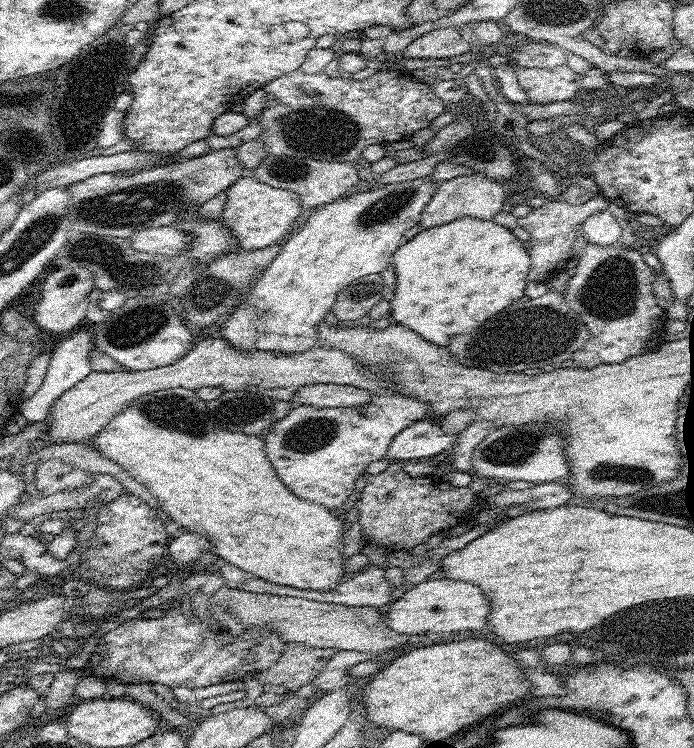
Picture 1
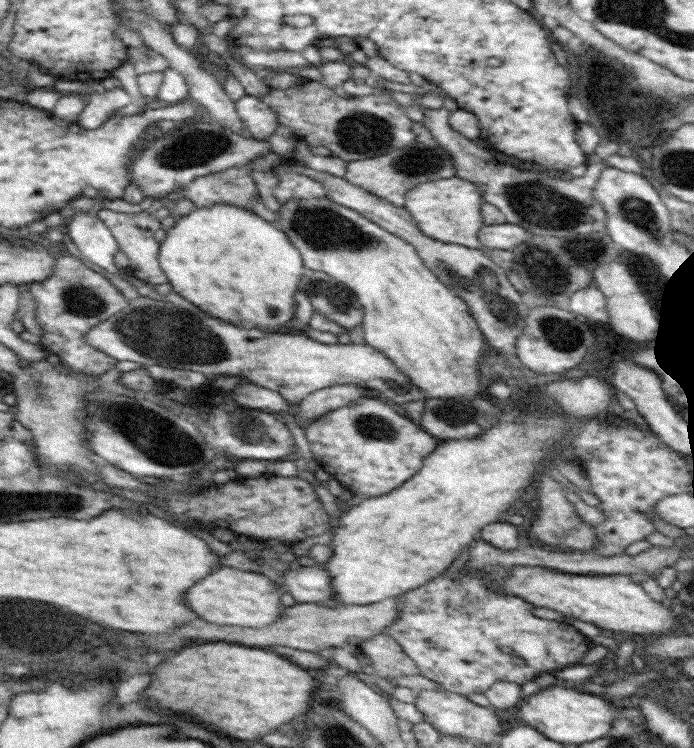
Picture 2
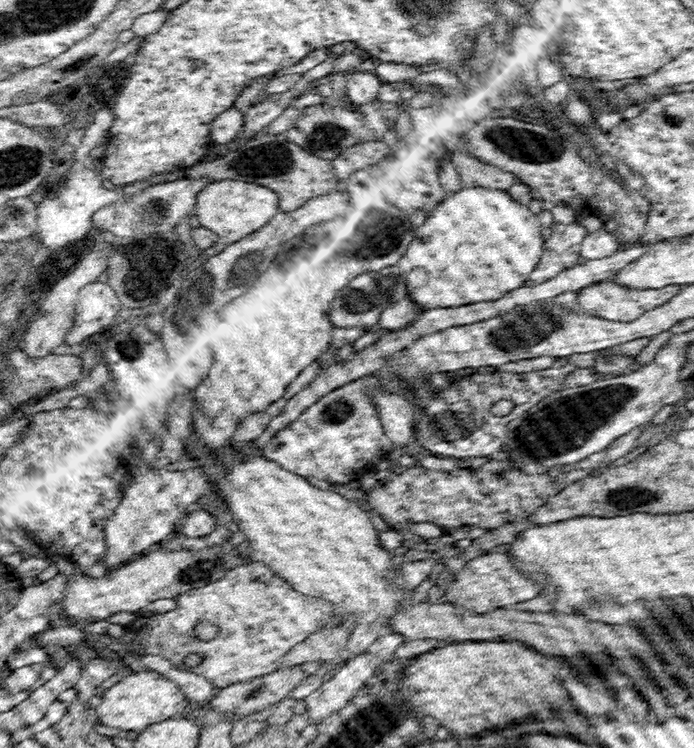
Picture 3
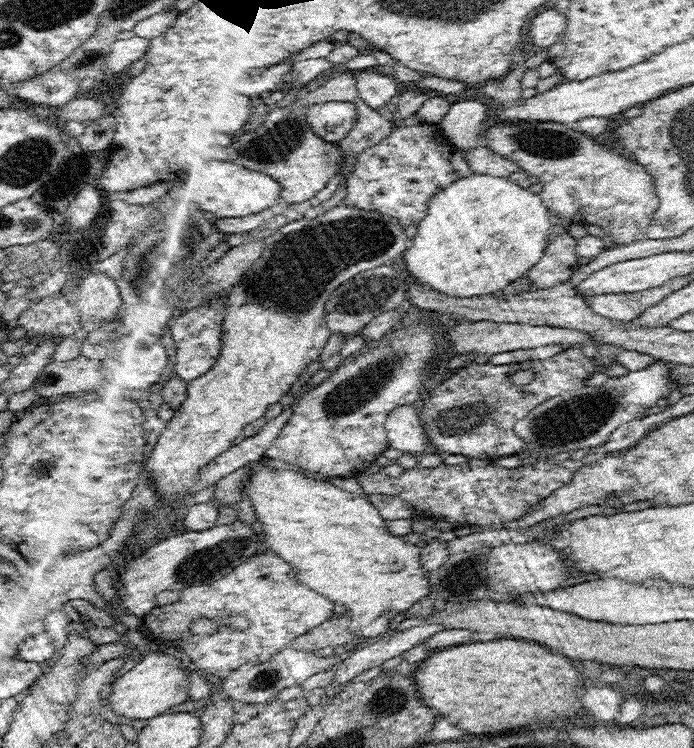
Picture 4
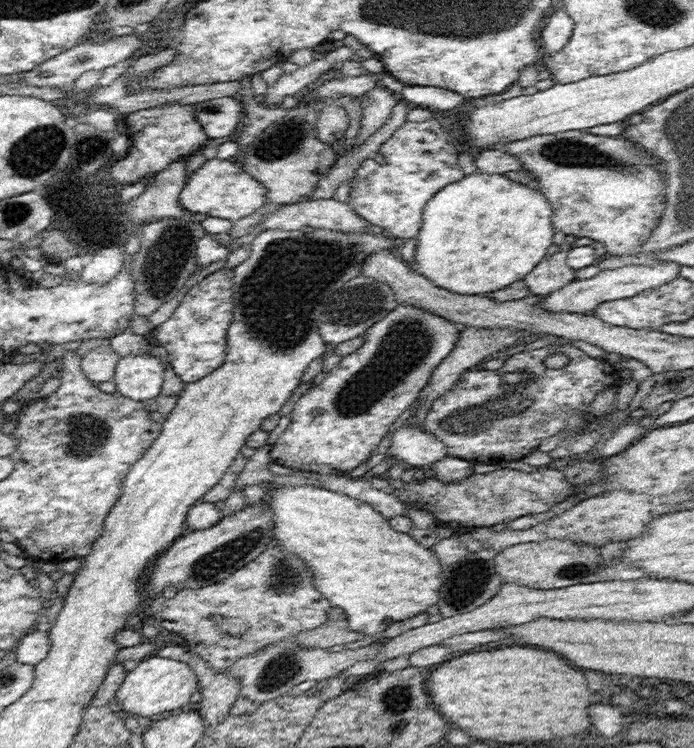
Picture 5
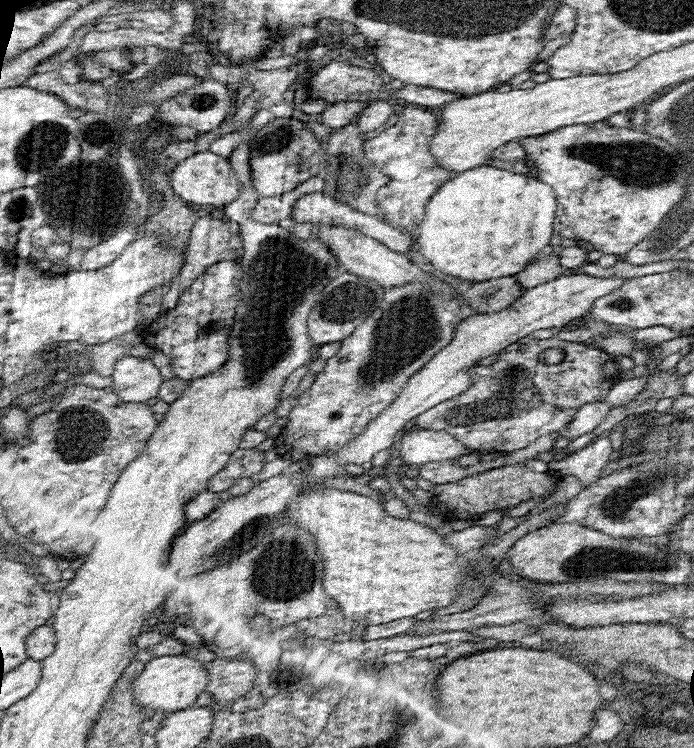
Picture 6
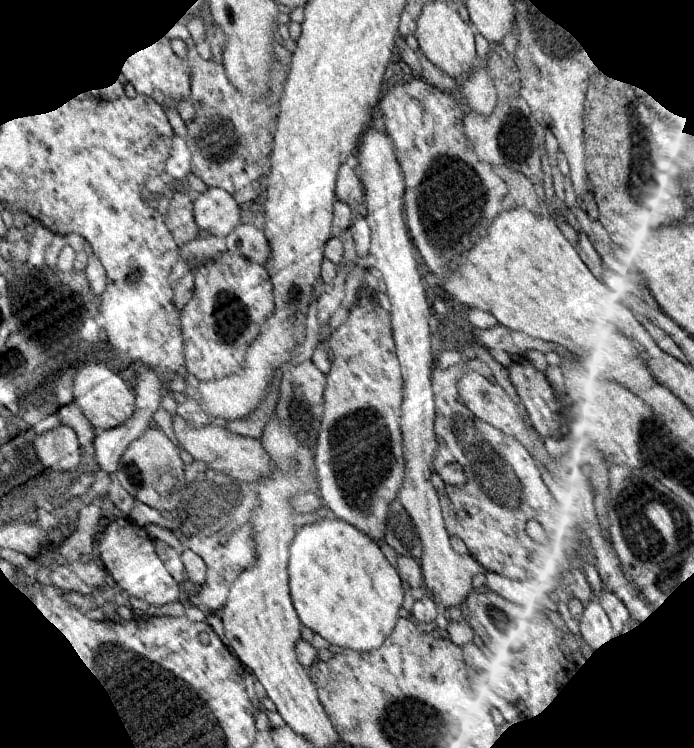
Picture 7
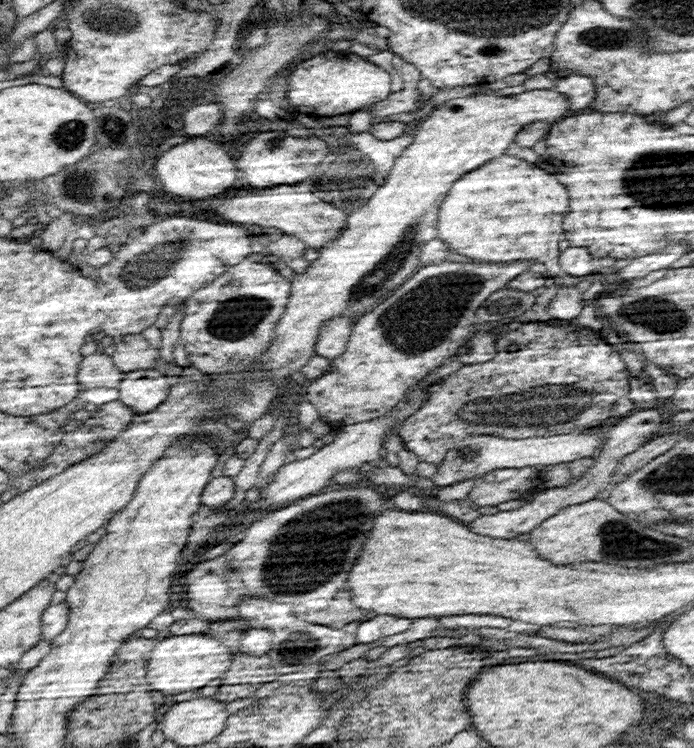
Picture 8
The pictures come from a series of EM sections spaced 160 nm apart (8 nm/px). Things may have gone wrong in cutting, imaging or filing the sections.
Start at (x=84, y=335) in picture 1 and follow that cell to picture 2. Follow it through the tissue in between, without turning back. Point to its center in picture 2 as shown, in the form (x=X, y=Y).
(x=665, y=419)

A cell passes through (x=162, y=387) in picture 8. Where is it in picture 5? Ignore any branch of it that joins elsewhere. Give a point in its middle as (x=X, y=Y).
(x=139, y=377)

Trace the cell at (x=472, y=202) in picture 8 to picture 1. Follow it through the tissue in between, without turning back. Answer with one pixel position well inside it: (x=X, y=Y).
(x=450, y=278)

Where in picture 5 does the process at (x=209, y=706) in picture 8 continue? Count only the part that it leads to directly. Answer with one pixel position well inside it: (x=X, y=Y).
(x=166, y=740)

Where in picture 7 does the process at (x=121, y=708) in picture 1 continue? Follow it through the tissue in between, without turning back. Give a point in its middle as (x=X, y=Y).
(x=445, y=39)

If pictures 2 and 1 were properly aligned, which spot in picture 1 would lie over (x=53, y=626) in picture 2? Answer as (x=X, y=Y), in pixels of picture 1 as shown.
(x=640, y=626)

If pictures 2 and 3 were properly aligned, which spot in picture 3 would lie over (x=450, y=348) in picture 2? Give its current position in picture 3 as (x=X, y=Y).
(x=246, y=342)

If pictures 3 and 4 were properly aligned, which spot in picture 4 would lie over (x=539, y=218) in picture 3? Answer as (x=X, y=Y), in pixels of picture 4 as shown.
(x=538, y=216)

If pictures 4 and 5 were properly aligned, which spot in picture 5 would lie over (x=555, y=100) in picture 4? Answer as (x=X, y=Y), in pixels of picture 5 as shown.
(x=552, y=106)

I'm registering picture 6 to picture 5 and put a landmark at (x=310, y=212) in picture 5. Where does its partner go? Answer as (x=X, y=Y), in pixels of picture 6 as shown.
(x=305, y=209)

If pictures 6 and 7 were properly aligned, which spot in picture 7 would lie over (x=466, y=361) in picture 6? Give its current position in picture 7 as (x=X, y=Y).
(x=427, y=465)

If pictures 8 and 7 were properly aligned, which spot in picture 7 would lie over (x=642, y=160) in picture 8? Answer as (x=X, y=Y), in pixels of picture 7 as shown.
(x=397, y=729)

